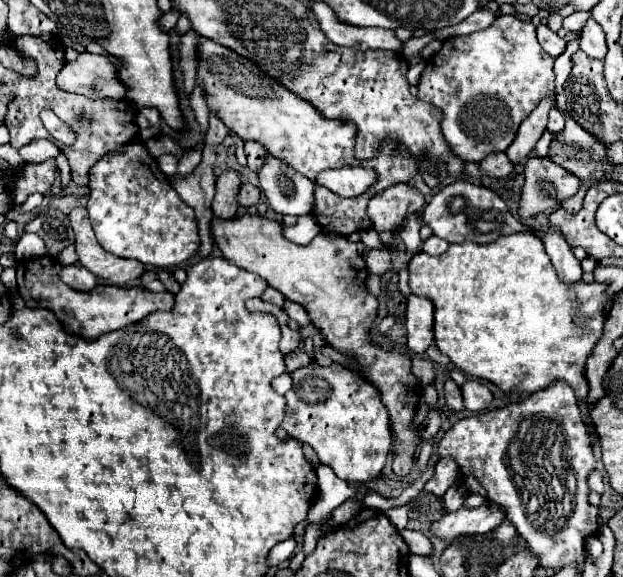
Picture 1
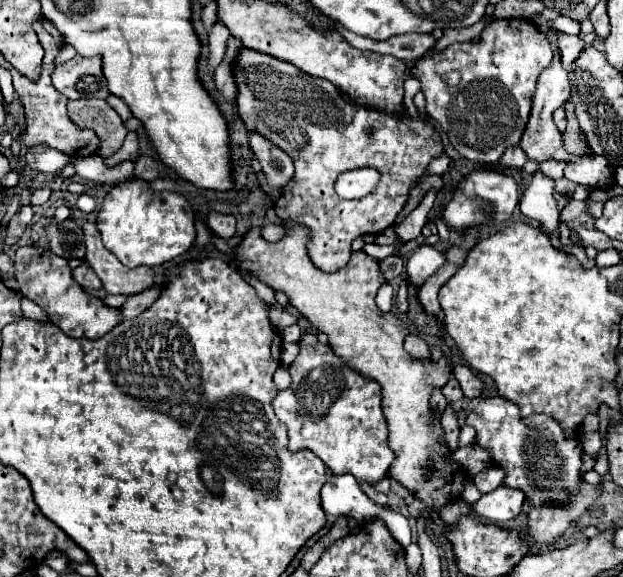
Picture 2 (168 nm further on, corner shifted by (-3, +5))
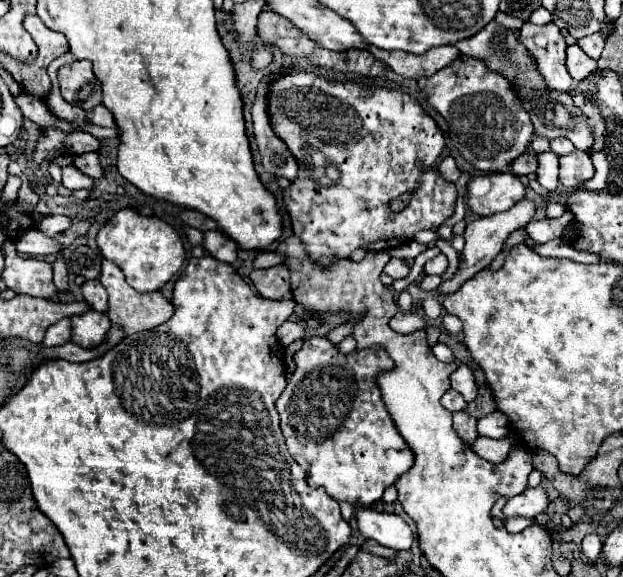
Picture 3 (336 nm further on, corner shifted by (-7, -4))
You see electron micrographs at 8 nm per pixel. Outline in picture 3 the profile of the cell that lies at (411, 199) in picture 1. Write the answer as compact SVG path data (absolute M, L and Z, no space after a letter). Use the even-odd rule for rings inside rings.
M448 156L448 158L442 160L442 164L438 166L438 172L440 172L448 182L456 182L456 180L460 178L460 170L456 168L456 162L454 162L452 156Z

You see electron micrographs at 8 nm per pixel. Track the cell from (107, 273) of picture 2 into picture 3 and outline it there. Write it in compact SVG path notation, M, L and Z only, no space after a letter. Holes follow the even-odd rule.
M102 260L102 270L100 270L98 280L104 284L104 288L108 292L108 312L106 314L114 324L124 328L126 336L140 332L140 330L152 330L154 326L166 322L172 316L172 304L164 298L164 294L160 290L154 290L154 292L132 290L132 286L128 286L124 274L110 260Z

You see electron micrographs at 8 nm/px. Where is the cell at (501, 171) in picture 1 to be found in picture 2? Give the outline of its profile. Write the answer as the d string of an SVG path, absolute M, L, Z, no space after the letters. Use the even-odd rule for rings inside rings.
M518 145L516 147L508 147L504 151L502 159L500 159L502 165L506 165L506 167L518 167L518 169L522 169L526 161L528 161L528 157L526 157L526 153Z

